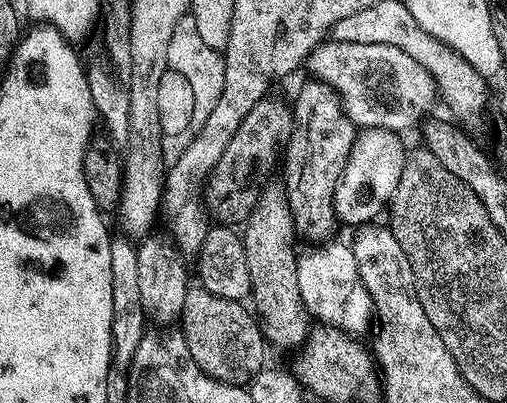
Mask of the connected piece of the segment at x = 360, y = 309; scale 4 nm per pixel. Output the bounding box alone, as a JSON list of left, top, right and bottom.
[298,242,372,334]

